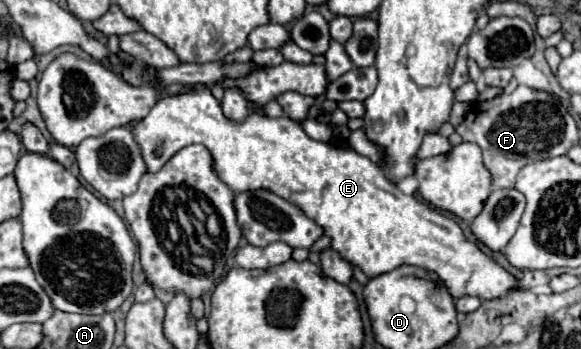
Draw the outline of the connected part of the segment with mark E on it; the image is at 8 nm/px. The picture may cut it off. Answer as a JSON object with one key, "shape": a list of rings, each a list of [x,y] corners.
{"shape":[[[196,83],[190,85],[190,91],[160,97],[156,105],[150,109],[150,113],[142,121],[138,121],[130,131],[136,137],[136,143],[140,145],[146,171],[150,173],[160,171],[172,159],[172,153],[178,153],[180,149],[192,143],[204,145],[212,155],[214,173],[234,193],[250,189],[270,189],[272,193],[296,203],[308,217],[312,217],[320,227],[324,227],[324,235],[332,237],[332,249],[338,251],[352,265],[358,265],[368,277],[388,273],[400,265],[416,265],[434,271],[444,281],[454,299],[460,299],[464,295],[494,299],[504,297],[508,291],[516,287],[516,279],[510,273],[506,273],[498,263],[494,263],[488,255],[484,255],[476,243],[470,243],[464,237],[462,229],[456,225],[456,221],[436,213],[426,203],[418,201],[414,195],[404,195],[386,177],[386,173],[368,157],[358,155],[356,151],[346,151],[310,139],[302,125],[286,115],[268,117],[262,113],[250,113],[240,123],[232,121],[224,117],[222,105],[212,95],[210,87]]]}

